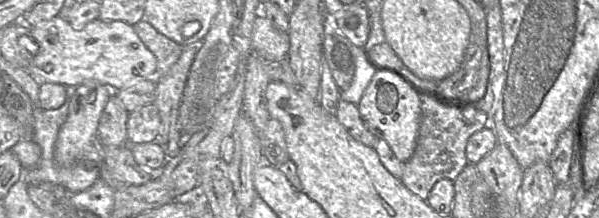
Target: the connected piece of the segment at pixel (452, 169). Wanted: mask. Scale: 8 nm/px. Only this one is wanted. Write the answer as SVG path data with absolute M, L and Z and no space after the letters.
M414 89L420 98L421 117L412 157L404 163L403 185L422 200L441 179L455 181L467 165L465 149L471 135L485 128L487 114L479 110L478 103L444 104L428 93Z

